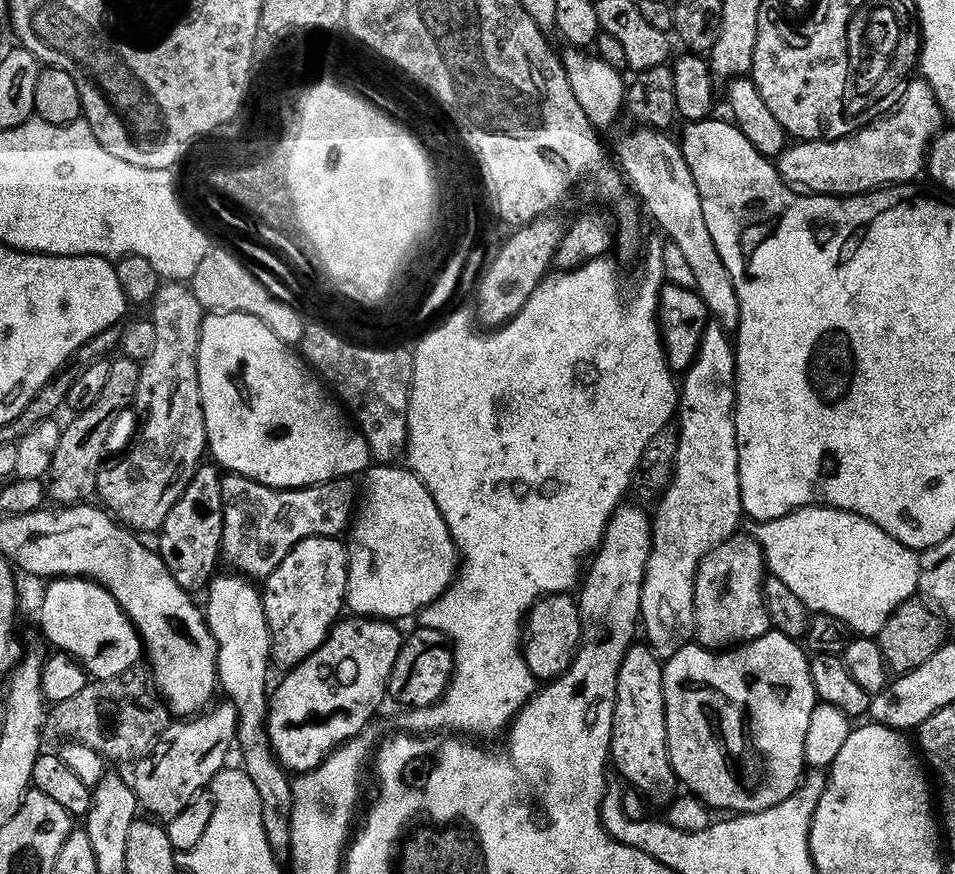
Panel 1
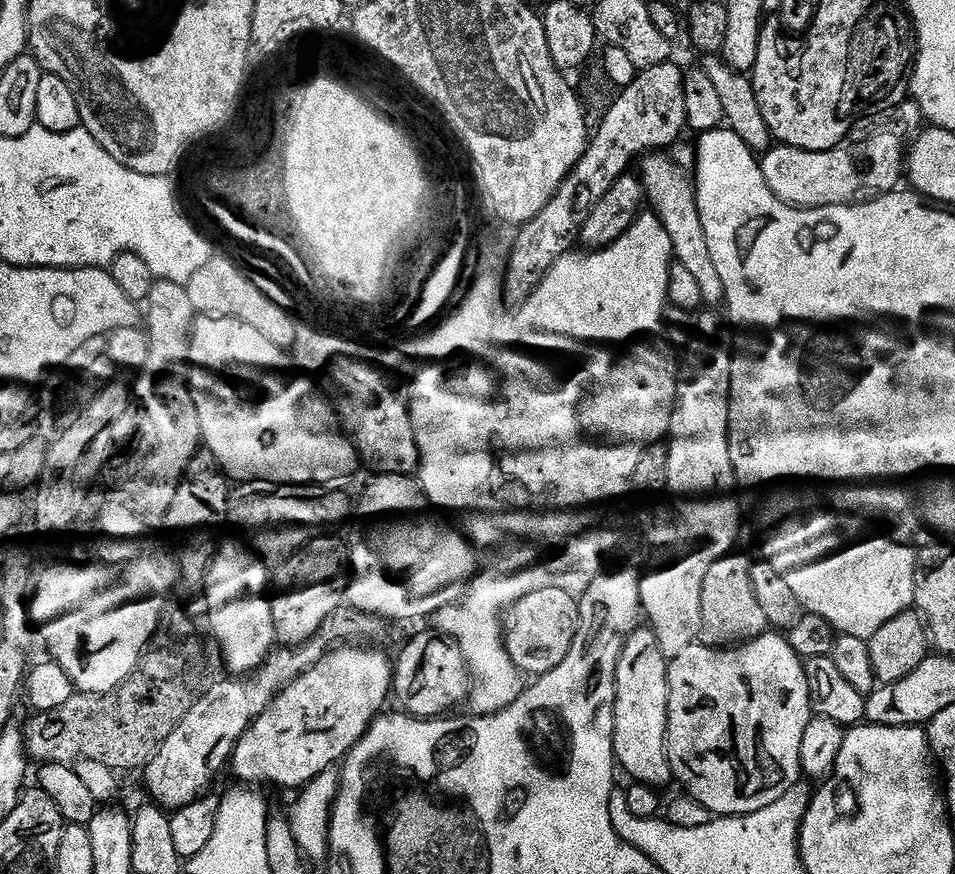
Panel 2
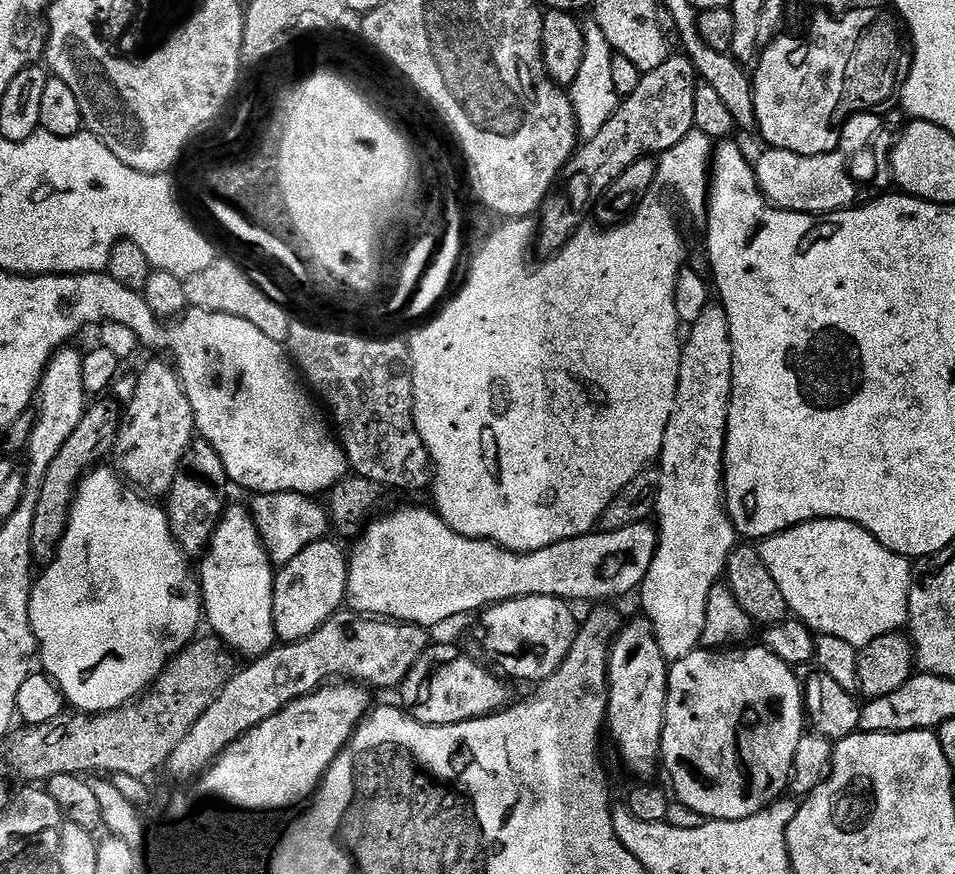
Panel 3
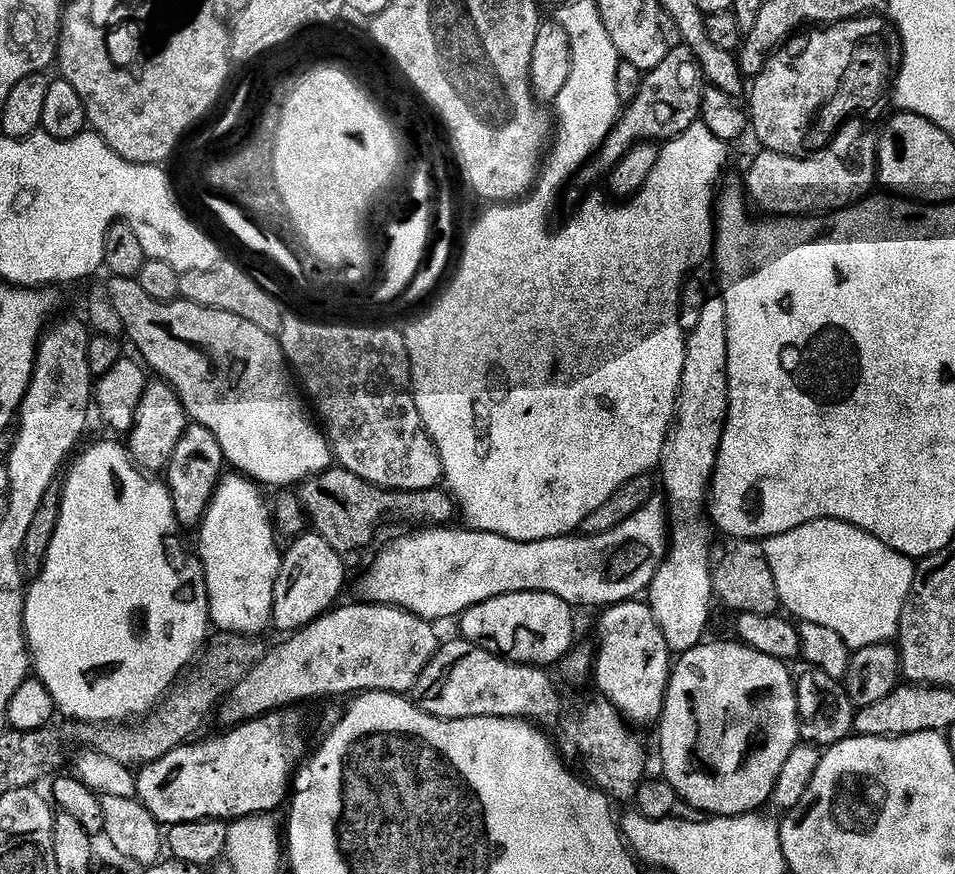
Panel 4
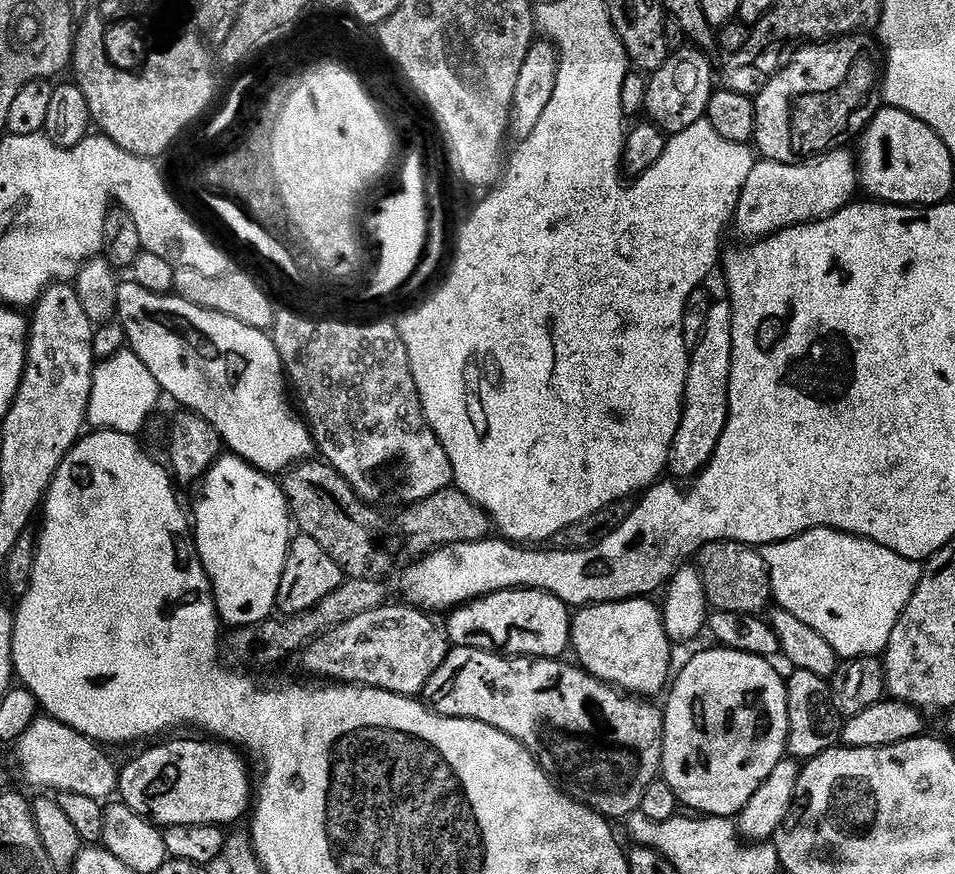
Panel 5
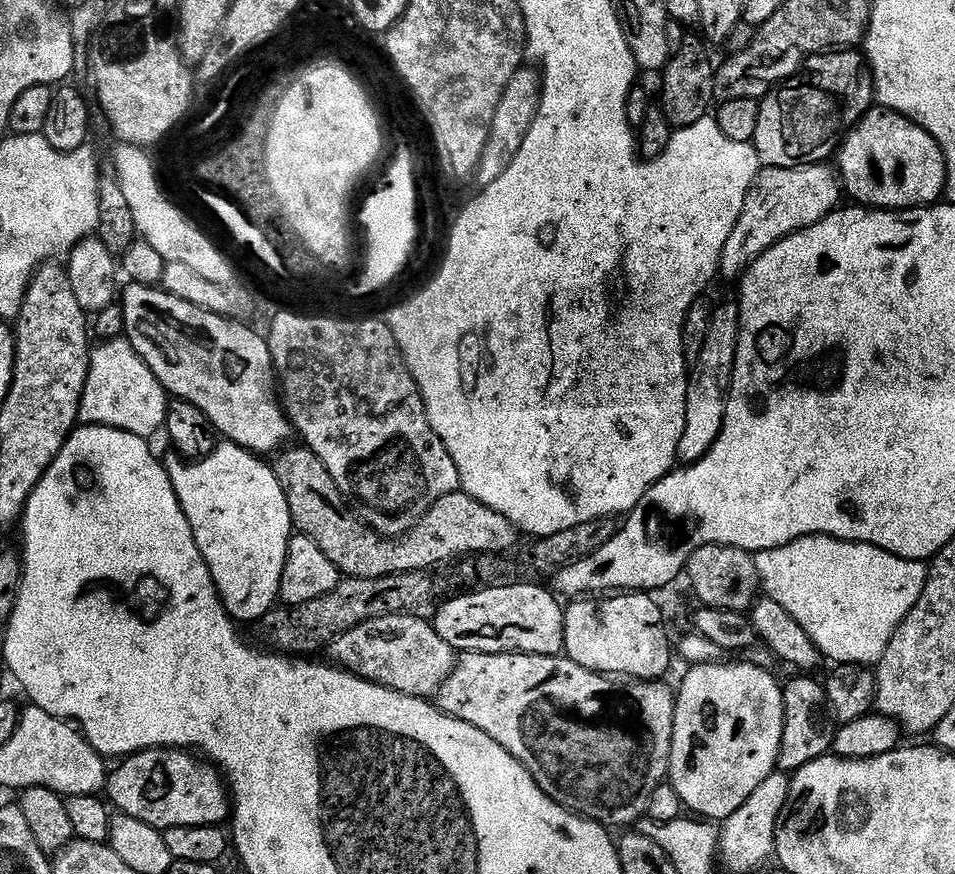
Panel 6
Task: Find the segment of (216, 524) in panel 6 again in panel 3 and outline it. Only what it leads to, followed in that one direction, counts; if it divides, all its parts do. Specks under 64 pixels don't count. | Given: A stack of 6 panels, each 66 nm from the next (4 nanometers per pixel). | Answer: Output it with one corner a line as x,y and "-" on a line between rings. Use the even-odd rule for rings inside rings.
225,507
204,558
204,565
198,568
198,579
202,612
206,624
212,627
209,629
241,657
264,656
278,643
272,617
274,565
264,549
256,521
247,507

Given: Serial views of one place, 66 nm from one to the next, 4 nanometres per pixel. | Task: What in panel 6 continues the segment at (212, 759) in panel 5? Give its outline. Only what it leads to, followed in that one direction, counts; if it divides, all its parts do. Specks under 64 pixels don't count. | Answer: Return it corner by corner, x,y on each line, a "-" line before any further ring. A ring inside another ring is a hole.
148,748
117,764
120,765
111,769
106,781
107,799
117,813
161,830
174,826
220,826
229,819
230,792
223,775
207,759
191,751

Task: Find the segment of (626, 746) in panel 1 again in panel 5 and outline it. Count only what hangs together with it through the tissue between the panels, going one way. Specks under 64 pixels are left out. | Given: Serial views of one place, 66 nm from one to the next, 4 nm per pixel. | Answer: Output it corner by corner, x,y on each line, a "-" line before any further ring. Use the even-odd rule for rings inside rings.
637,598
609,604
589,604
588,607
579,609
572,616
572,643
570,645
571,651
573,653
576,651
577,658
575,659
579,667
604,684
610,684
621,693
631,694
636,698
656,698
660,691
663,693
669,687
670,673
673,671
672,648
674,649
674,644
668,639
664,629
663,611
657,605
655,608
652,602
648,598

